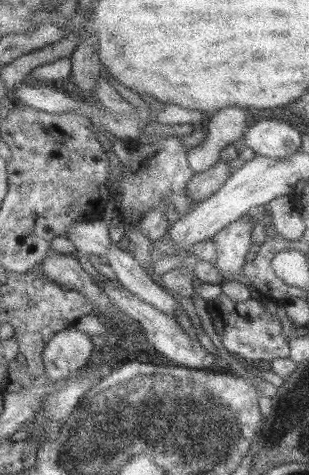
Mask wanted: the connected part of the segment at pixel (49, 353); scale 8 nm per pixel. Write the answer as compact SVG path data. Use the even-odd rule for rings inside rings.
M73 326L52 335L41 354L45 383L74 376L87 364L95 350L89 337Z

